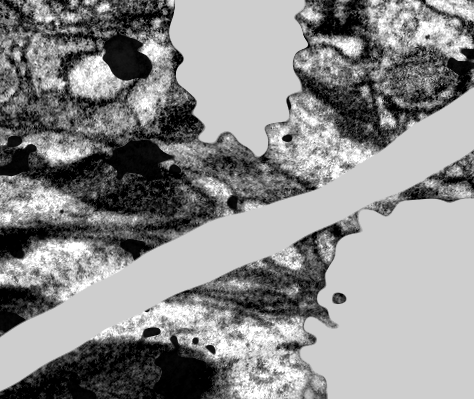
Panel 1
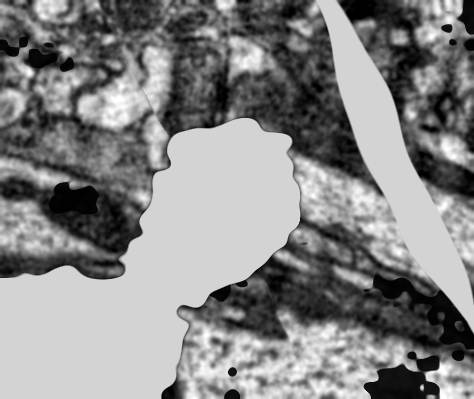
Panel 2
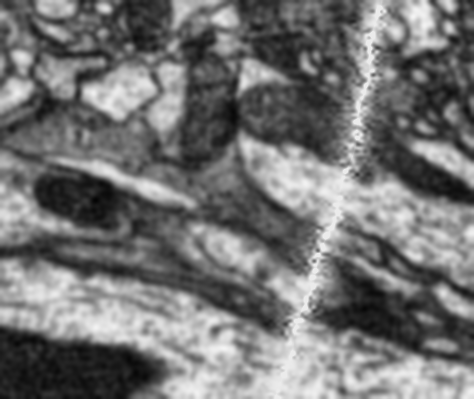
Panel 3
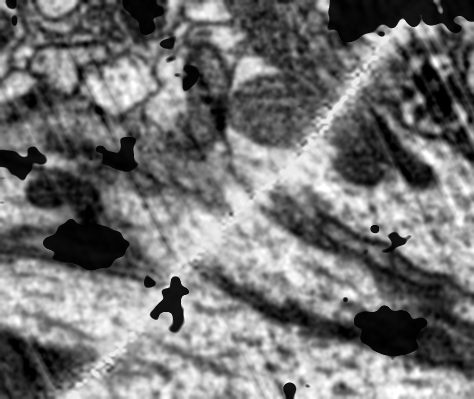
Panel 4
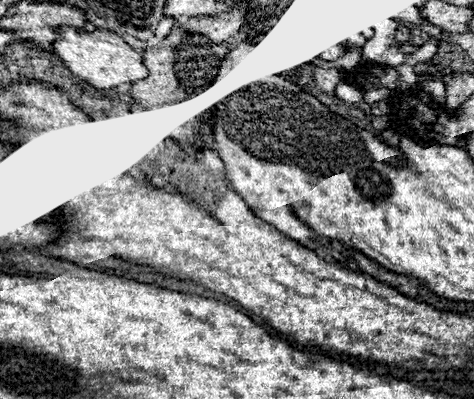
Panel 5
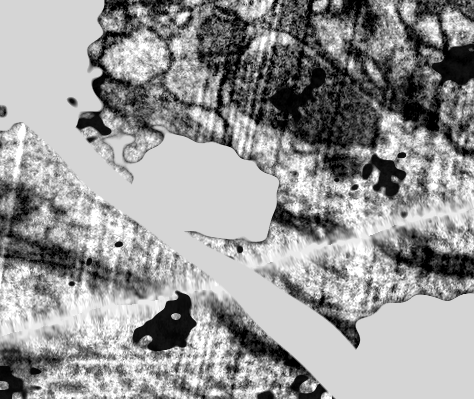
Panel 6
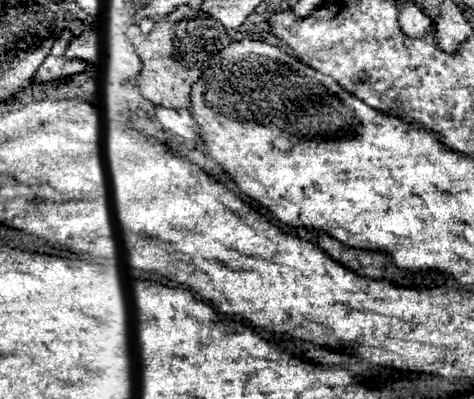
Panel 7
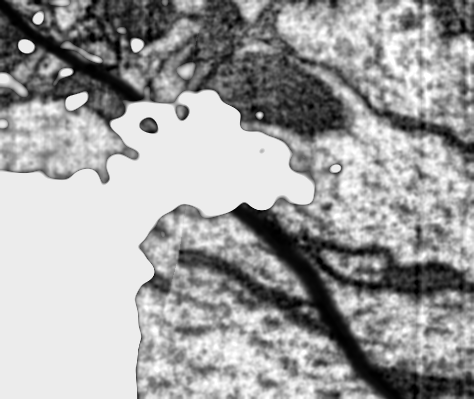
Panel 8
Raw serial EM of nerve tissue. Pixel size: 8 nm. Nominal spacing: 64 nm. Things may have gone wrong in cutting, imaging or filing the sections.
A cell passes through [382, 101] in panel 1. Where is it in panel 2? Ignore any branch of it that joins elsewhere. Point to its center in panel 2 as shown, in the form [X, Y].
[411, 113]

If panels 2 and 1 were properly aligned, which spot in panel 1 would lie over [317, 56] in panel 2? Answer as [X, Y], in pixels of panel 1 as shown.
[327, 57]

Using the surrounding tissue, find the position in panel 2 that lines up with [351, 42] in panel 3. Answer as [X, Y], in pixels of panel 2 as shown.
[358, 11]

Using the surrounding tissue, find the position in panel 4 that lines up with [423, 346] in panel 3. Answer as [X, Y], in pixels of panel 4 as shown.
[427, 348]

